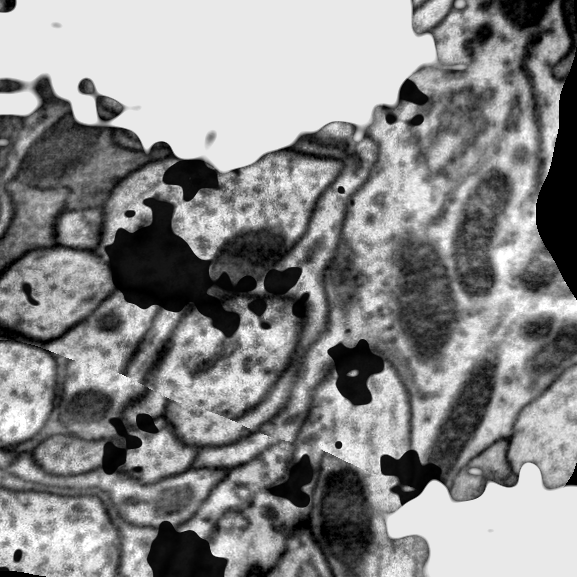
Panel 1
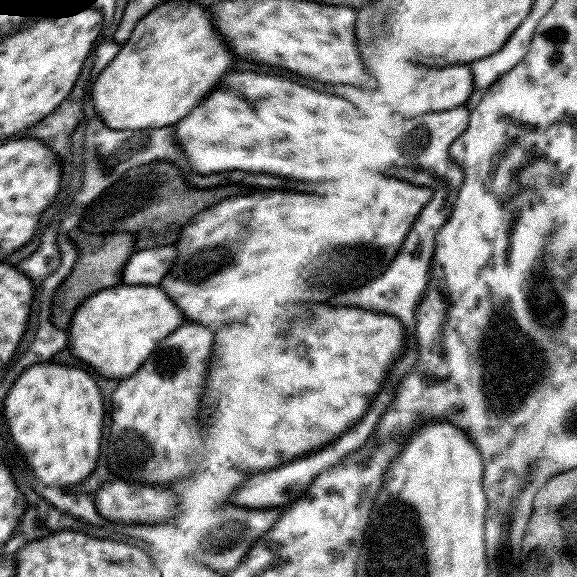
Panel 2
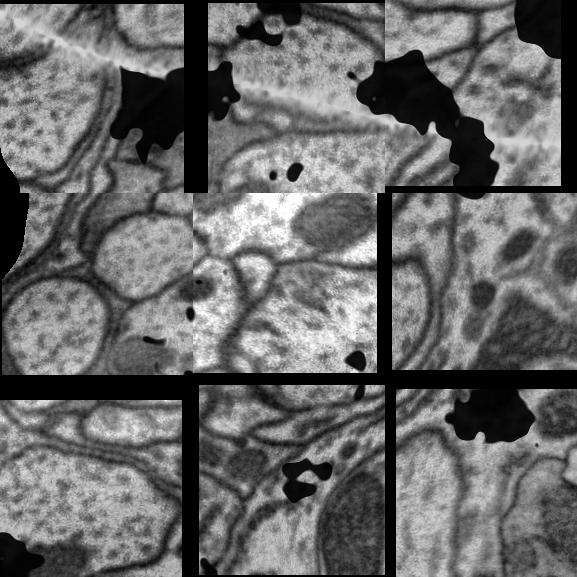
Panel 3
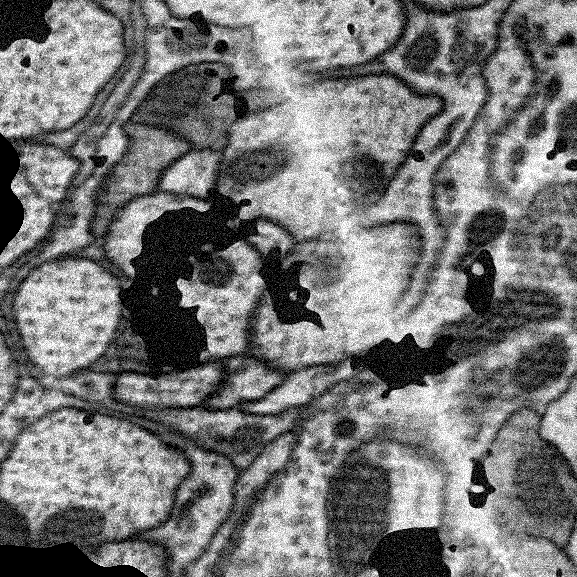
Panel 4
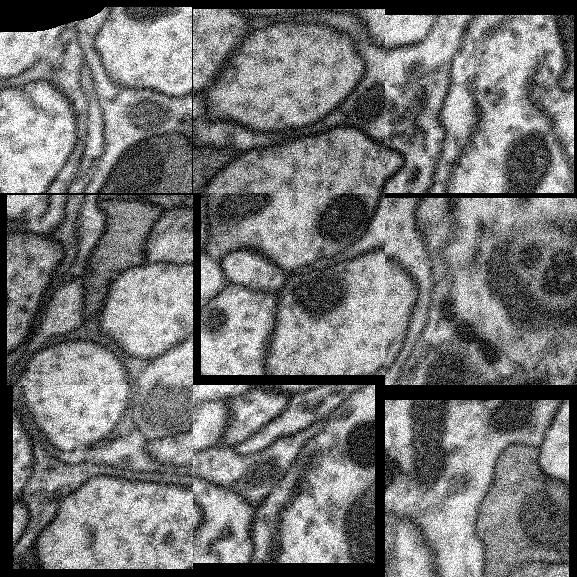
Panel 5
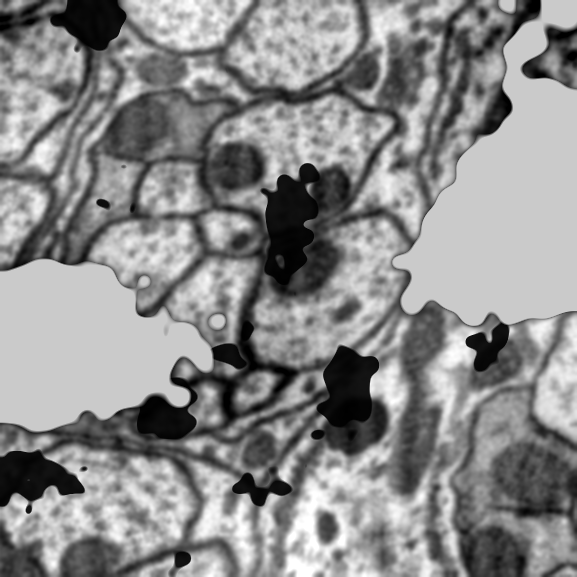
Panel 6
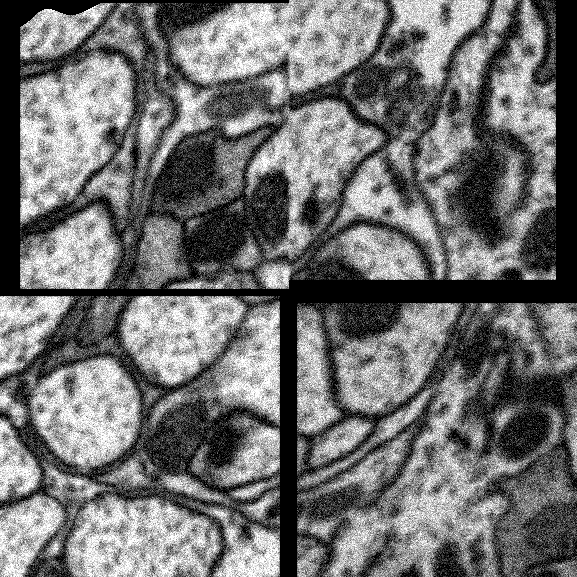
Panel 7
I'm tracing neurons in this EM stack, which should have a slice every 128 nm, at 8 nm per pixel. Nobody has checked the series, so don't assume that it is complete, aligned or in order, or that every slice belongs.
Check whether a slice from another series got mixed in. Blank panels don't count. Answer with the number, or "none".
none

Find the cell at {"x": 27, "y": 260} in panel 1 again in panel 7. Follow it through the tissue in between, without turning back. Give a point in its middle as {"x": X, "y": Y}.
{"x": 175, "y": 330}

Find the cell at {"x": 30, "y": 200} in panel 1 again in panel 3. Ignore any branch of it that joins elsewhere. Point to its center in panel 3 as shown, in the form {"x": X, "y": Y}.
{"x": 133, "y": 186}

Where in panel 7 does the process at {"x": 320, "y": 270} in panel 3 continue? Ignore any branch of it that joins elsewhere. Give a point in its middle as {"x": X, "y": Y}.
{"x": 386, "y": 340}

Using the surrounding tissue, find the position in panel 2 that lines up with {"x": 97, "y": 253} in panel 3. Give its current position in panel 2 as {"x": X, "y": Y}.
{"x": 84, "y": 327}

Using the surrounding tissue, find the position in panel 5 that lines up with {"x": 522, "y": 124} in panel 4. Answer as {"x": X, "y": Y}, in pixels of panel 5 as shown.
{"x": 478, "y": 168}

